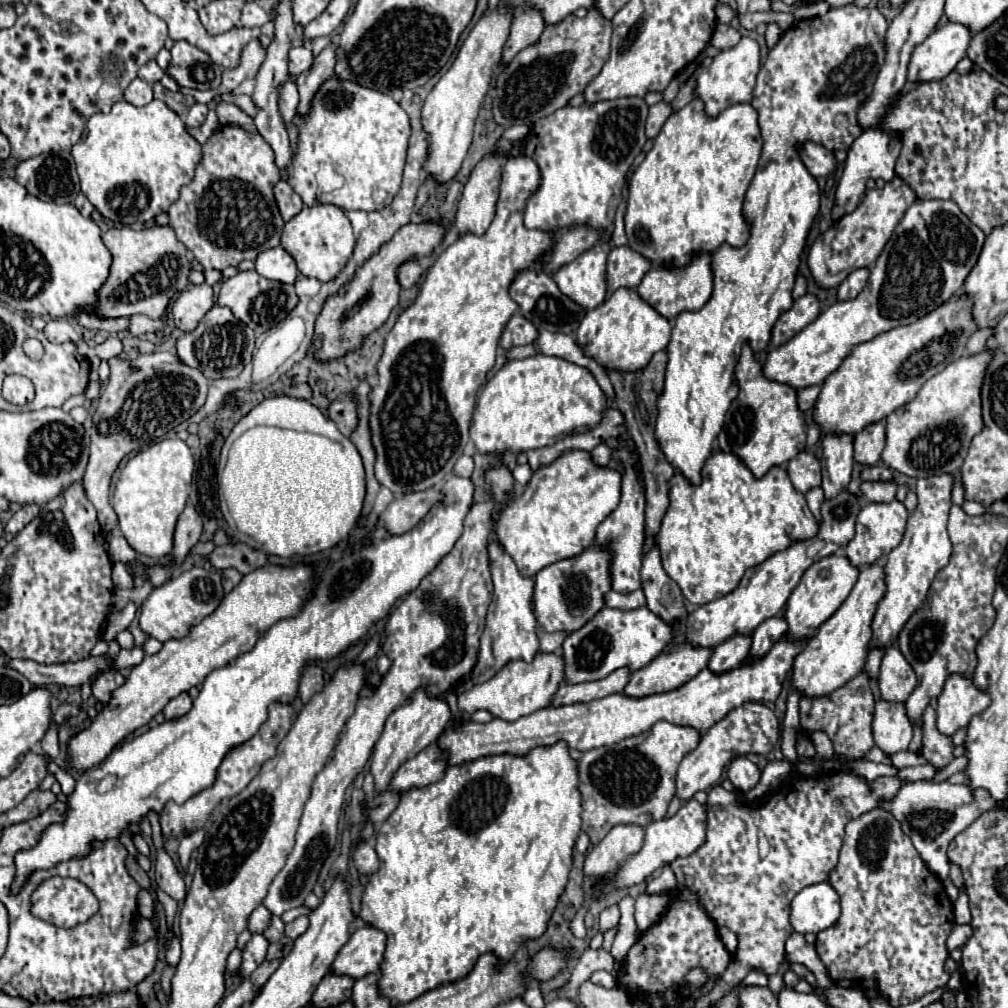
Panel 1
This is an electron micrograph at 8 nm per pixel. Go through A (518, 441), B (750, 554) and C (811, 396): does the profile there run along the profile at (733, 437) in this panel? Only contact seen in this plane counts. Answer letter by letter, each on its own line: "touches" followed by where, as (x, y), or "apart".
A: apart
B: touches (747, 466)
C: touches (798, 405)

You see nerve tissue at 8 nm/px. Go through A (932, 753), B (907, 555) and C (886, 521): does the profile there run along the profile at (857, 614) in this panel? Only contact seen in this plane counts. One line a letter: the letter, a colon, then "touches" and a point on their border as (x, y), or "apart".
A: apart
B: touches (877, 604)
C: touches (869, 564)

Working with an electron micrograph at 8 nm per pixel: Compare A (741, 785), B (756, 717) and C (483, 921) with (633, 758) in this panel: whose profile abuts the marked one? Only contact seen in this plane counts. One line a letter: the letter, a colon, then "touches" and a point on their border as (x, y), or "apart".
A: apart
B: touches (681, 761)
C: touches (581, 795)

